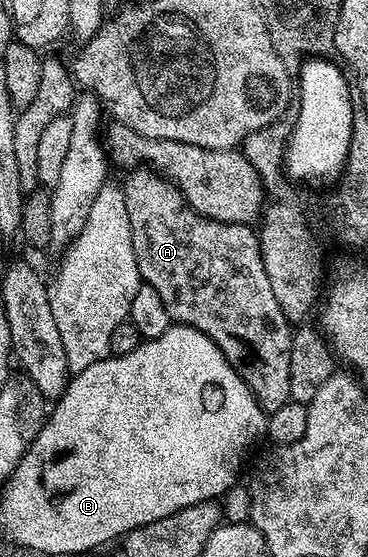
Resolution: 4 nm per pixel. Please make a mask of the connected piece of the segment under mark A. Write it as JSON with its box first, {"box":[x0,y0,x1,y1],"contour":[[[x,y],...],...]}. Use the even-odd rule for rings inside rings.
{"box":[122,166,292,414],"contour":[[[139,166],[129,173],[130,176],[124,183],[122,193],[124,194],[124,206],[128,206],[128,222],[132,226],[132,250],[136,254],[136,266],[142,275],[142,283],[152,286],[156,294],[160,294],[160,299],[164,302],[164,307],[168,309],[171,321],[176,324],[187,324],[212,338],[216,346],[224,354],[224,358],[238,373],[244,378],[244,382],[252,390],[252,394],[258,400],[258,405],[263,412],[269,414],[280,410],[280,406],[291,403],[289,394],[289,348],[292,335],[292,325],[290,319],[280,310],[280,302],[276,302],[276,294],[272,294],[272,282],[268,282],[268,270],[264,270],[264,262],[260,254],[260,242],[258,241],[257,231],[248,224],[225,224],[219,220],[210,220],[202,216],[190,203],[183,198],[181,190],[176,185],[171,184],[164,176],[158,175],[149,166]]]}

